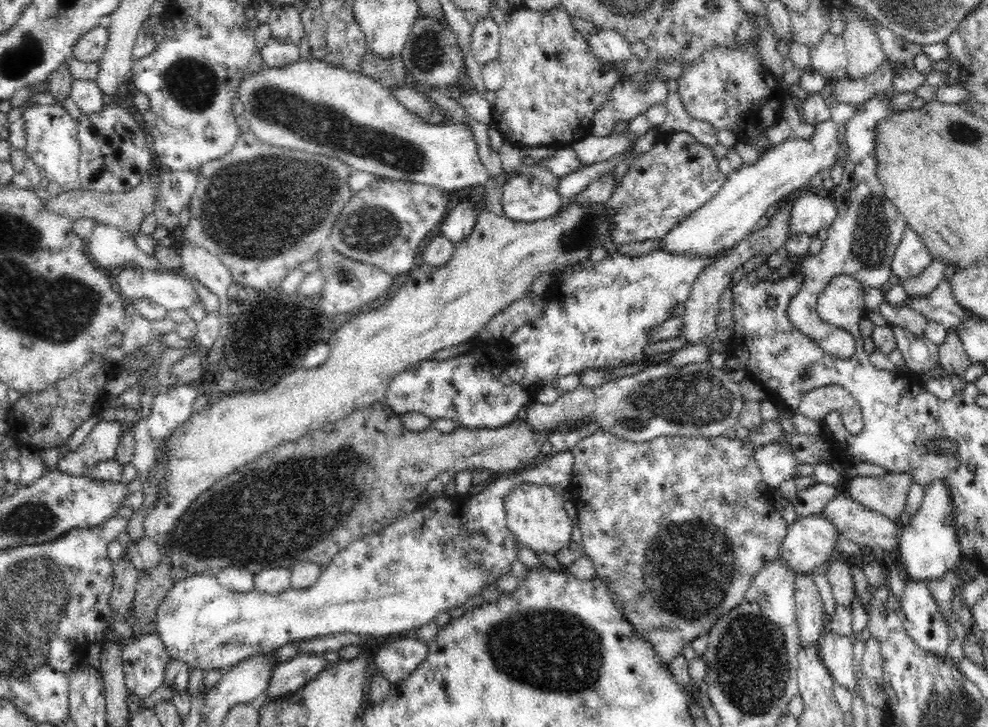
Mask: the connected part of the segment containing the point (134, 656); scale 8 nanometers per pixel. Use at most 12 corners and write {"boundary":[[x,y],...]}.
{"boundary":[[158,633],[126,639],[128,691],[148,698],[172,659]]}

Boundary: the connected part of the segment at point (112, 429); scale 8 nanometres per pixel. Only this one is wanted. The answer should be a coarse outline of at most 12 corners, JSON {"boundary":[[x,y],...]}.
{"boundary":[[98,422],[76,452],[57,469],[81,476],[114,459],[122,423]]}

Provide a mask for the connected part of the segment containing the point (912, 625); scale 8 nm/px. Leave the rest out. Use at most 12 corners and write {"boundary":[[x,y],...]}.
{"boundary":[[907,581],[904,632],[920,647],[945,654],[949,626],[928,583]]}

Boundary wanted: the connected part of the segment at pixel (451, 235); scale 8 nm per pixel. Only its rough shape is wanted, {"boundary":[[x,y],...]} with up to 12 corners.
{"boundary":[[461,199],[439,234],[454,244],[474,230],[479,208]]}

